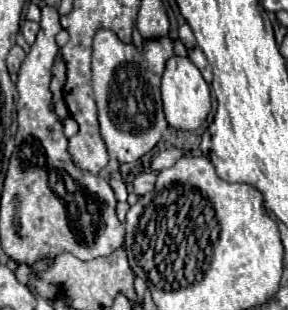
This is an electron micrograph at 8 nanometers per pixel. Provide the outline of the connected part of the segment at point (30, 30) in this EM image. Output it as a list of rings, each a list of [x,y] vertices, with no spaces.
[[[25,20],[25,22],[21,24],[21,32],[23,32],[23,36],[25,36],[27,44],[33,44],[33,42],[35,42],[35,36],[37,36],[37,30],[39,30],[39,24],[37,24],[37,22],[31,22],[31,20]]]

